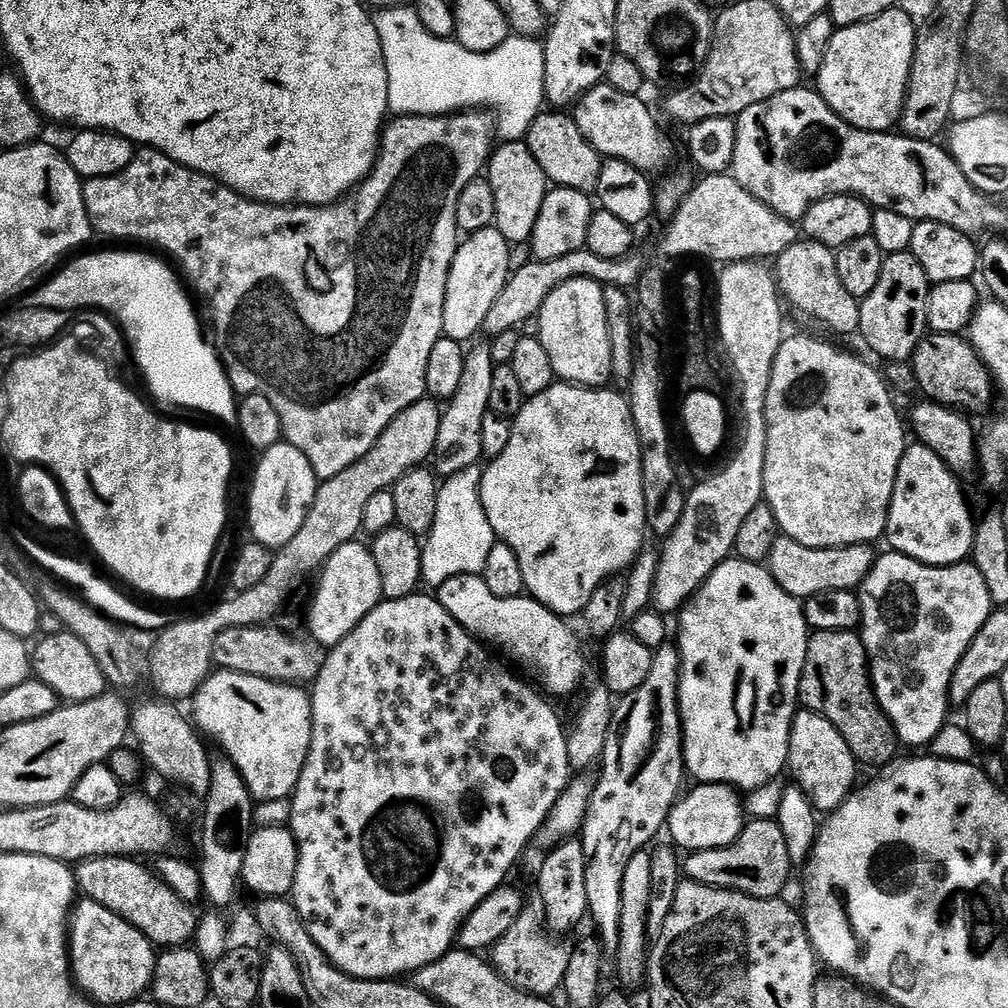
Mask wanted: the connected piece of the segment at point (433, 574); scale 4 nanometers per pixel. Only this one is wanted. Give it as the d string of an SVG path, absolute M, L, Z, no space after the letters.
M464 468L439 485L432 526L422 544L420 575L423 583L439 586L446 578L479 573L498 537L492 531L479 498L481 469Z

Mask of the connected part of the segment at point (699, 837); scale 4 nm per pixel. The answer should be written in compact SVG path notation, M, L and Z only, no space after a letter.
M698 784L685 797L679 797L668 812L666 832L684 852L716 849L730 845L740 836L744 818L740 816L737 791L726 784Z

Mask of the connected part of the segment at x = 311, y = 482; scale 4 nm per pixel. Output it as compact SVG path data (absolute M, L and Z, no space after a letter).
M279 442L270 445L262 452L260 461L256 464L256 473L252 476L252 493L248 496L248 528L252 531L251 539L267 548L277 550L294 538L302 526L307 512L314 502L318 481L306 454L290 443Z

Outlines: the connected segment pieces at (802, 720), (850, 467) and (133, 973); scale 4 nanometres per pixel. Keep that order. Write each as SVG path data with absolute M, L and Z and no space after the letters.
M800 710L792 717L792 739L788 764L790 772L792 768L793 778L796 779L793 781L812 794L817 792L818 795L824 796L836 788L840 798L844 798L857 783L855 780L858 761L853 756L850 746L846 746L846 738L842 738L842 734L838 734L836 727L817 712Z
M792 336L783 341L777 356L773 360L772 373L769 378L769 389L766 390L762 403L762 415L767 428L766 442L768 443L764 464L764 492L763 499L772 511L779 531L794 542L807 548L848 548L851 544L871 545L871 540L884 536L884 527L888 521L888 507L896 481L896 471L900 460L904 456L906 439L906 424L902 419L902 412L896 409L892 396L888 393L888 384L867 364L824 340L815 340L812 336Z
M84 898L71 909L66 931L70 976L85 997L100 1004L126 1006L149 991L157 953L152 941L130 922L106 910L106 906Z

